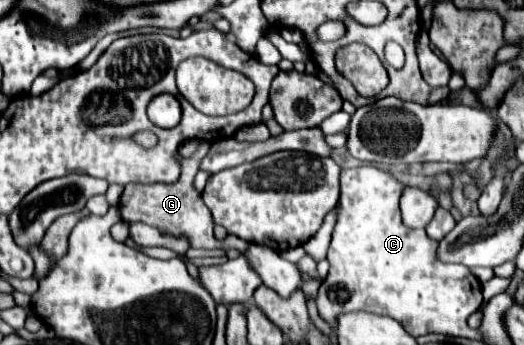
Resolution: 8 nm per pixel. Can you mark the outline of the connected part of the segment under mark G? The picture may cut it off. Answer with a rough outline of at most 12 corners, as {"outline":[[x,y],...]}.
{"outline":[[209,142],[179,156],[173,184],[127,184],[125,222],[145,222],[187,236],[193,248],[249,243],[213,236],[213,218],[193,180]]}

